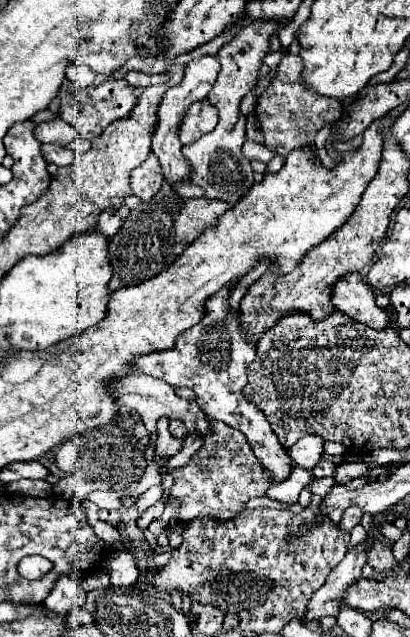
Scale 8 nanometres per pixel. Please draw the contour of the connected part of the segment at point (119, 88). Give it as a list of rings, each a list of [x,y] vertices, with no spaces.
[[[120,79],[120,81],[104,81],[104,83],[100,83],[100,85],[90,85],[90,87],[86,87],[86,89],[80,89],[80,91],[76,91],[76,93],[72,93],[72,95],[62,97],[58,115],[60,115],[60,119],[64,119],[64,121],[68,121],[70,125],[74,125],[74,127],[78,129],[78,133],[80,133],[82,139],[92,141],[92,139],[98,137],[112,121],[122,119],[122,117],[128,117],[130,111],[132,111],[132,107],[136,105],[140,93],[142,93],[142,89],[128,85],[124,79]]]

